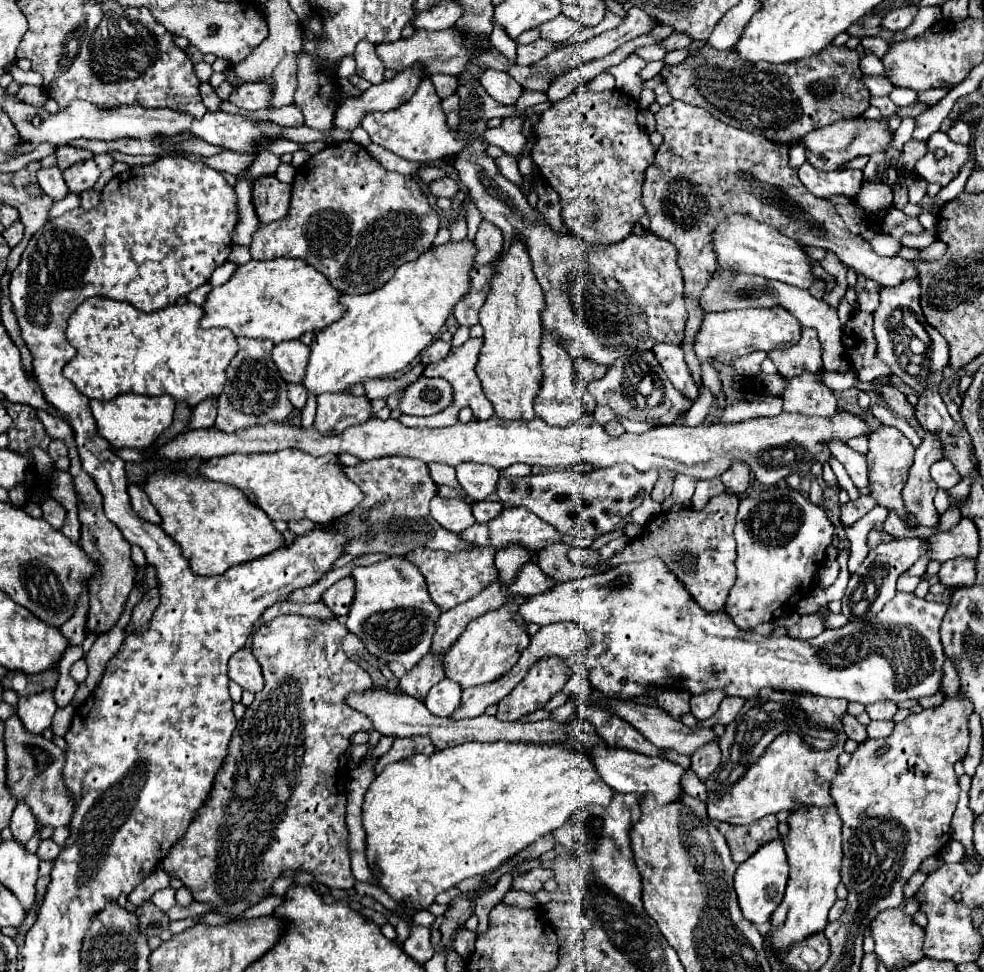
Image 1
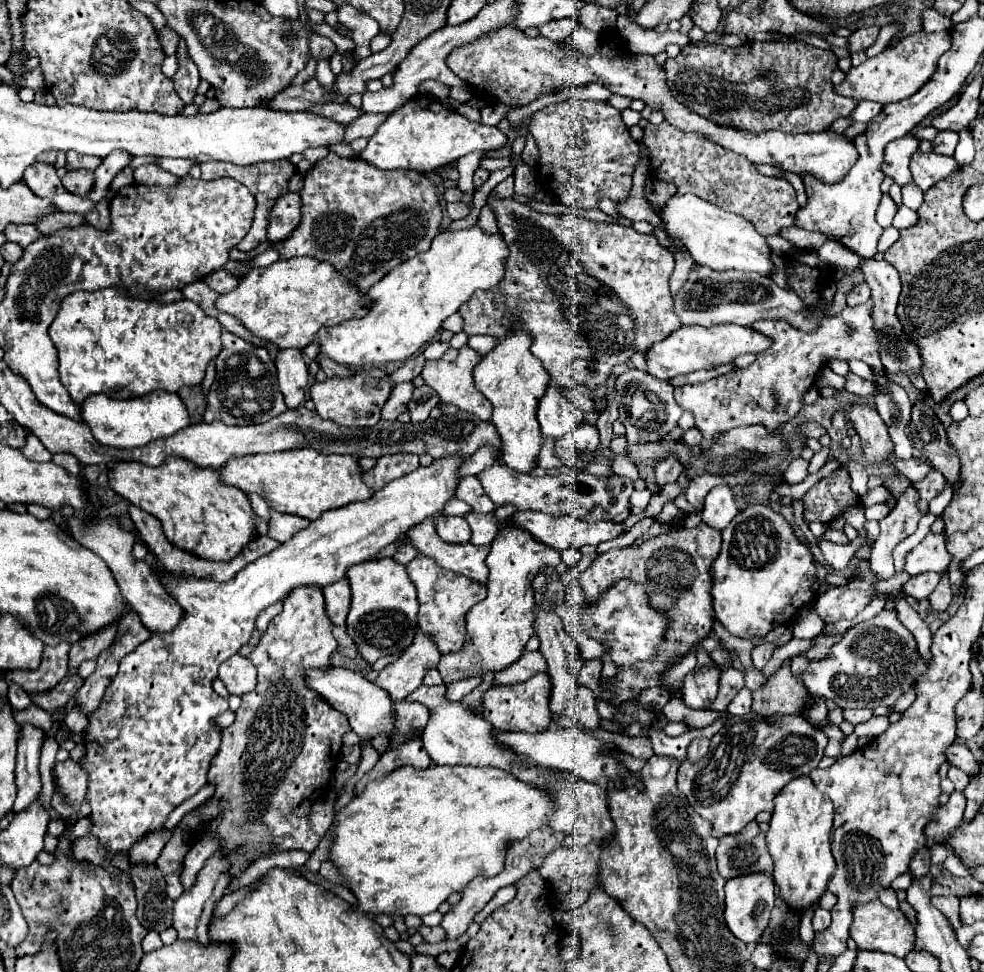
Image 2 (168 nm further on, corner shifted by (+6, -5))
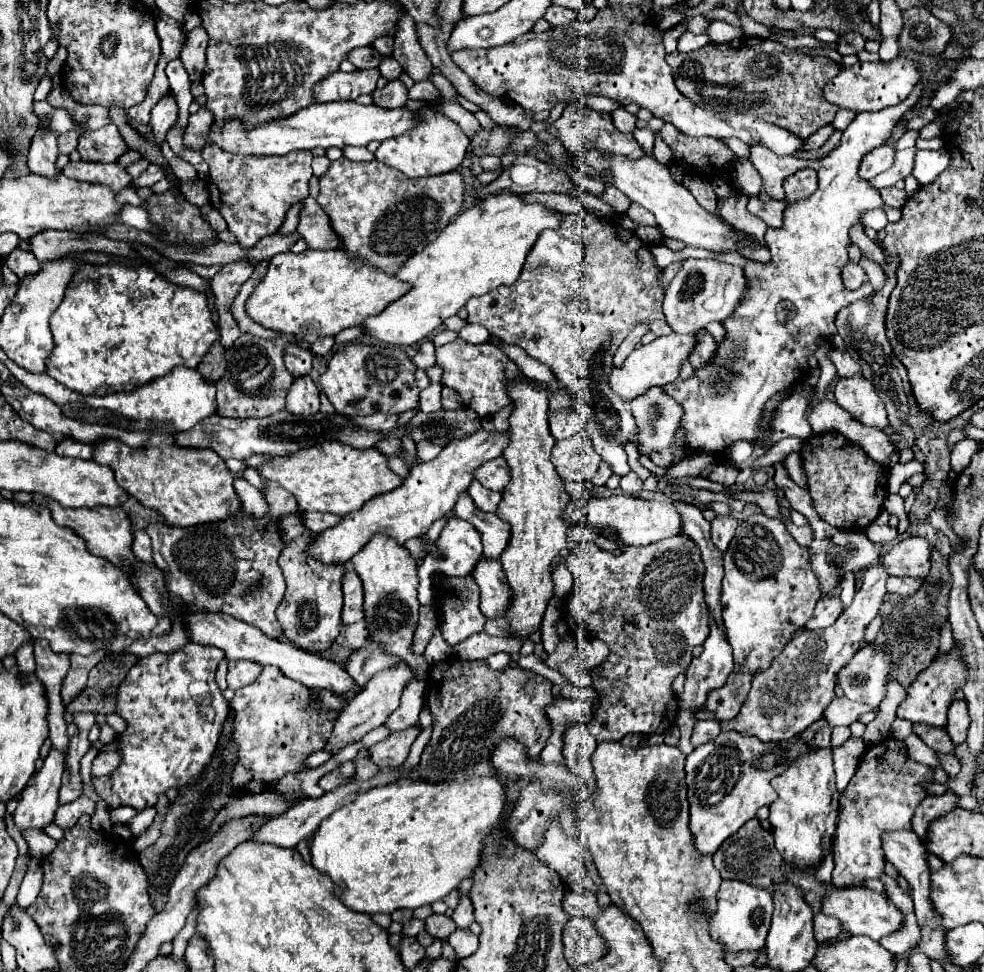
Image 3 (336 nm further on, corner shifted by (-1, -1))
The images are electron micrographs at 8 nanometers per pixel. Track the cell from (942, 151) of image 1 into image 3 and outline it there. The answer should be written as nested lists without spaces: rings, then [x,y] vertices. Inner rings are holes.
[[[944,149],[916,151],[912,177],[916,177],[916,181],[920,185],[928,185],[928,183],[932,183],[932,179],[936,179],[936,175],[940,175],[940,171],[944,171],[948,167],[948,163],[950,163],[950,155]]]

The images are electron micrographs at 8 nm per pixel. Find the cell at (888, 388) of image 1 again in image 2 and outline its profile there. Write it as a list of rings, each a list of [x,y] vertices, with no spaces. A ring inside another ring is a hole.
[[[849,373],[849,375],[847,375],[847,385],[845,385],[845,389],[847,389],[849,393],[853,393],[853,395],[859,395],[859,397],[871,397],[871,395],[875,395],[875,393],[873,393],[873,391],[875,391],[873,383],[867,381],[867,379],[857,377],[855,373]]]

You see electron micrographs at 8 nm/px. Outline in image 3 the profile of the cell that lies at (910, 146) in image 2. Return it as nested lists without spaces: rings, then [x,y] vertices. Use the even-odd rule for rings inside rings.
[[[880,145],[864,155],[864,159],[860,161],[860,167],[858,167],[858,175],[860,175],[860,179],[870,181],[878,173],[890,169],[892,163],[894,163],[894,147]]]

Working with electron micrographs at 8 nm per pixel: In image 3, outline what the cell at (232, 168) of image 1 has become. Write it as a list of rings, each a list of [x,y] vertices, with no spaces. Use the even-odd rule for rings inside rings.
[[[148,165],[148,169],[136,179],[132,181],[134,189],[142,189],[142,187],[152,187],[156,181],[160,181],[164,177],[164,169],[156,167],[156,165]]]

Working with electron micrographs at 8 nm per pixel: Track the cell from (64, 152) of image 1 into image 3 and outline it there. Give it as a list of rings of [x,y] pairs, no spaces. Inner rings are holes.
[[[114,123],[98,131],[88,131],[80,137],[78,153],[84,161],[100,161],[100,163],[116,163],[120,155],[128,151],[126,141],[122,139],[120,131]]]

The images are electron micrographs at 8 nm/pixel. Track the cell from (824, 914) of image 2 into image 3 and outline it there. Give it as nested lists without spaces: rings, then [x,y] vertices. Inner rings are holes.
[[[816,913],[816,917],[814,917],[814,935],[816,935],[818,943],[836,939],[842,931],[844,929],[840,927],[840,923],[834,917],[826,917],[824,913]]]

